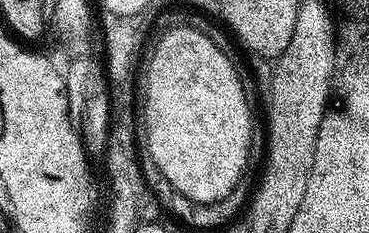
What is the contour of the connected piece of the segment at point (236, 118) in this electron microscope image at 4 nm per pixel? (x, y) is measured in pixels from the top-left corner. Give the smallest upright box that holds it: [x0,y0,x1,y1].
[141,25,252,203]

